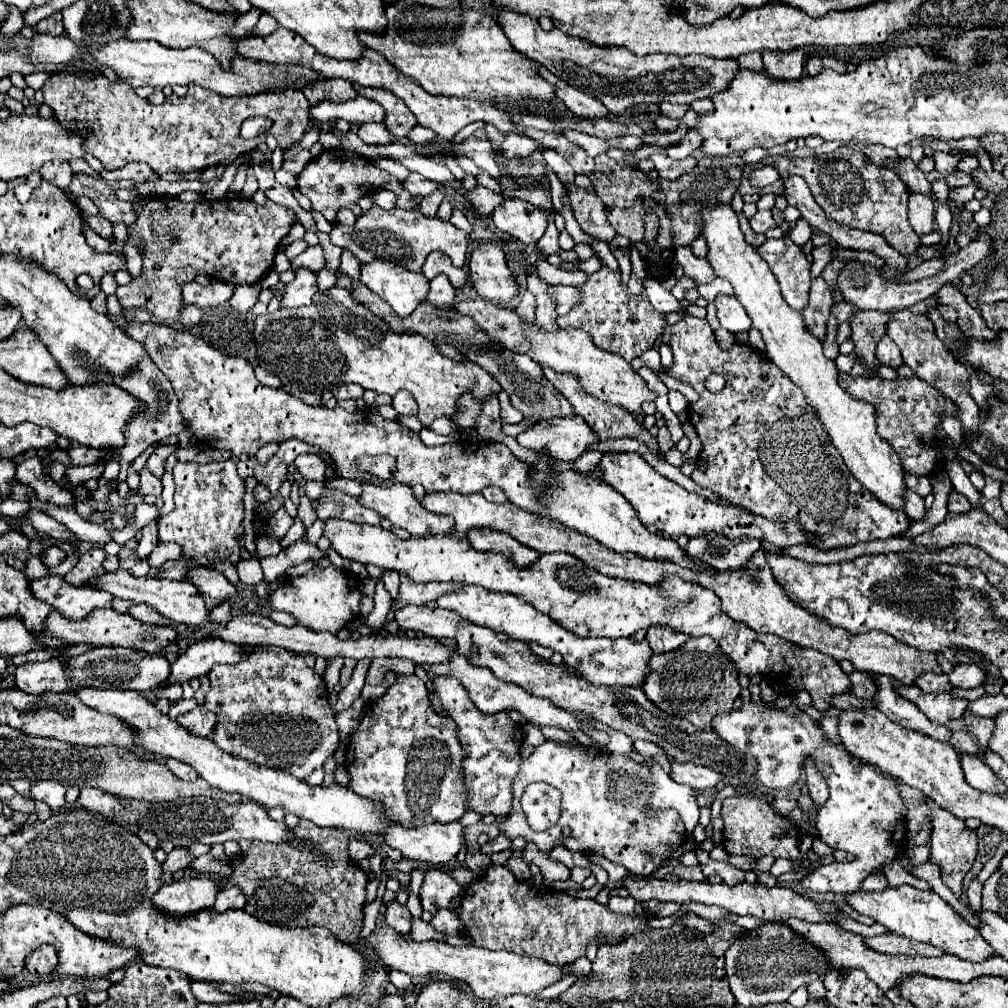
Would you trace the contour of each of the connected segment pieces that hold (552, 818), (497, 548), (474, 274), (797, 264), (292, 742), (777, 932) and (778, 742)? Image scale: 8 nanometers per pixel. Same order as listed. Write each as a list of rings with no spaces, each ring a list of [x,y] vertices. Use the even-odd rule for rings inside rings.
[[[532,783],[526,787],[520,805],[534,831],[544,831],[558,821],[560,799],[560,791],[548,783]]]
[[[470,529],[468,531],[468,541],[476,551],[494,551],[494,553],[502,553],[506,557],[512,557],[518,565],[528,565],[532,563],[536,557],[540,557],[538,551],[528,549],[526,545],[518,543],[516,539],[512,539],[508,533],[496,531],[496,529]]]
[[[480,243],[470,255],[470,281],[480,297],[494,301],[498,305],[508,305],[518,295],[518,283],[514,281],[506,261],[504,251],[498,243]]]
[[[790,237],[768,239],[760,245],[760,257],[770,265],[776,275],[782,297],[792,309],[804,309],[808,305],[810,291],[810,261],[804,257],[802,249],[790,241]]]
[[[256,647],[250,657],[236,665],[214,665],[204,703],[208,711],[218,715],[212,741],[234,757],[286,771],[298,779],[306,779],[314,769],[324,767],[326,759],[338,749],[338,727],[328,703],[326,683],[314,673],[314,663],[316,657],[312,655],[296,655],[280,647]]]
[[[764,923],[758,931],[746,931],[726,953],[730,991],[742,1007],[786,1001],[800,985],[814,981],[820,969],[828,969],[824,953],[782,923]]]
[[[748,701],[748,705],[748,711],[744,705],[742,709],[732,709],[714,717],[712,729],[732,747],[738,747],[742,753],[756,757],[758,781],[770,789],[796,785],[800,779],[800,767],[804,765],[806,757],[812,757],[830,791],[828,803],[816,815],[816,829],[820,833],[820,839],[832,849],[844,849],[858,857],[850,863],[824,865],[810,873],[802,881],[802,885],[812,891],[842,895],[860,889],[864,879],[872,871],[880,869],[886,861],[896,859],[904,847],[908,809],[900,797],[898,783],[892,775],[882,775],[870,765],[860,765],[860,761],[848,755],[844,747],[830,741],[820,725],[806,713],[790,715],[772,705],[752,701]],[[738,713],[742,713],[742,717]],[[874,849],[876,855],[872,855]]]

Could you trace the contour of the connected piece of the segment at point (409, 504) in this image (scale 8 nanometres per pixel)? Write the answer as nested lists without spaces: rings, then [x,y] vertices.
[[[362,483],[364,493],[358,497],[362,505],[368,505],[370,509],[374,509],[380,517],[392,521],[392,525],[398,525],[402,529],[406,529],[410,535],[436,535],[436,533],[452,533],[454,529],[454,521],[448,515],[440,515],[440,513],[432,513],[428,509],[424,509],[420,505],[420,501],[414,497],[412,489],[408,485],[392,485],[390,489],[384,487],[374,487],[370,483]]]

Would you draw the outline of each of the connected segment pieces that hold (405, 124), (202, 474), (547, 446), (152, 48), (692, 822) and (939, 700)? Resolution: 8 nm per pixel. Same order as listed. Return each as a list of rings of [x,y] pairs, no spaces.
[[[354,83],[354,89],[358,95],[362,97],[368,97],[376,103],[380,103],[386,111],[386,127],[392,135],[396,137],[408,137],[408,133],[416,127],[416,117],[414,113],[406,107],[406,103],[396,97],[392,91],[386,91],[386,89],[376,89],[376,87],[362,87],[358,83]]]
[[[176,461],[174,469],[174,503],[176,509],[158,519],[158,541],[176,541],[182,547],[182,555],[190,557],[194,563],[184,563],[184,559],[166,561],[156,577],[188,581],[188,571],[196,565],[210,567],[214,561],[240,561],[240,549],[244,547],[244,479],[238,477],[236,465],[232,461],[224,463],[182,463]]]
[[[554,417],[538,421],[516,437],[516,441],[532,451],[548,453],[552,459],[574,461],[578,459],[592,443],[598,441],[596,433],[588,429],[588,423],[580,417]]]
[[[116,39],[110,41],[104,47],[86,47],[100,63],[108,65],[118,73],[120,79],[124,79],[128,85],[142,87],[174,87],[174,85],[202,85],[204,89],[210,89],[212,93],[224,95],[224,97],[250,97],[258,93],[270,93],[280,89],[296,89],[302,91],[306,87],[316,85],[318,81],[324,81],[326,77],[310,67],[304,65],[272,65],[266,61],[252,61],[244,57],[234,57],[230,63],[230,69],[222,69],[220,61],[206,53],[204,49],[188,47],[188,49],[168,49],[162,47],[156,41],[130,41],[130,39]]]
[[[646,761],[644,765],[648,765],[648,769],[652,769],[654,775],[654,793],[652,793],[652,809],[660,811],[660,809],[676,809],[682,817],[682,821],[687,833],[687,840],[692,840],[692,832],[698,825],[698,815],[700,815],[700,807],[694,799],[694,789],[688,785],[678,785],[676,781],[672,781],[664,769],[654,763],[654,761]]]
[[[894,681],[894,687],[896,691],[910,699],[912,703],[916,703],[920,707],[920,711],[932,721],[932,723],[940,723],[940,725],[946,725],[948,721],[952,719],[960,719],[962,713],[966,711],[968,707],[968,699],[960,699],[960,697],[954,697],[950,693],[944,693],[944,695],[934,695],[934,693],[924,693],[922,689],[918,689],[916,685],[908,687],[908,685],[902,685],[900,681]]]

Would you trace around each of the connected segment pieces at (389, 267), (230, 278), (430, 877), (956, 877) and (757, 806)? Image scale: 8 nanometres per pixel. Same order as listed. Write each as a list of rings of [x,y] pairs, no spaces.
[[[384,261],[362,265],[360,281],[382,297],[400,317],[408,317],[428,297],[430,289],[424,273],[412,273],[402,265]]]
[[[170,197],[134,203],[138,221],[128,227],[128,245],[144,245],[142,275],[118,287],[116,297],[124,309],[146,309],[156,319],[172,321],[184,307],[182,285],[194,281],[196,273],[232,285],[258,283],[274,265],[280,241],[288,235],[298,215],[274,201],[256,205],[252,199],[220,199],[182,203]]]
[[[430,867],[424,877],[424,885],[420,887],[420,899],[422,907],[430,913],[436,913],[438,909],[450,909],[458,911],[460,907],[460,893],[462,887],[444,871]]]
[[[934,807],[934,821],[932,821],[932,835],[930,835],[930,849],[932,849],[932,863],[936,863],[942,871],[942,881],[950,887],[950,891],[968,907],[966,895],[962,895],[962,879],[972,869],[972,863],[978,853],[978,835],[974,829],[968,829],[964,821],[954,817],[952,813]]]
[[[758,797],[724,799],[722,801],[722,821],[724,821],[724,831],[722,831],[724,849],[730,855],[746,855],[746,857],[754,857],[754,859],[772,855],[772,857],[792,859],[792,861],[796,861],[800,857],[800,849],[798,849],[800,839],[798,839],[796,825],[790,819],[780,817],[766,801],[762,801]]]

